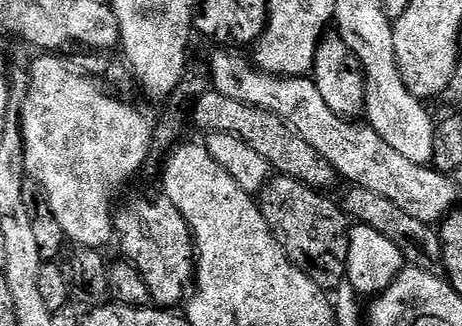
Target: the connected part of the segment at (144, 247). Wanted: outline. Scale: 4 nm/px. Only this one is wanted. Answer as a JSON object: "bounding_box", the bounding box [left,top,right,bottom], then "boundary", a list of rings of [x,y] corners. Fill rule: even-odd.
{"bounding_box":[113,199,193,307],"boundary":[[[166,199],[160,201],[135,201],[127,205],[119,214],[114,214],[113,229],[119,236],[119,245],[123,248],[122,256],[141,275],[145,287],[149,291],[151,301],[159,307],[175,307],[184,298],[183,288],[188,288],[193,277],[193,238],[183,216],[171,206]]]}

